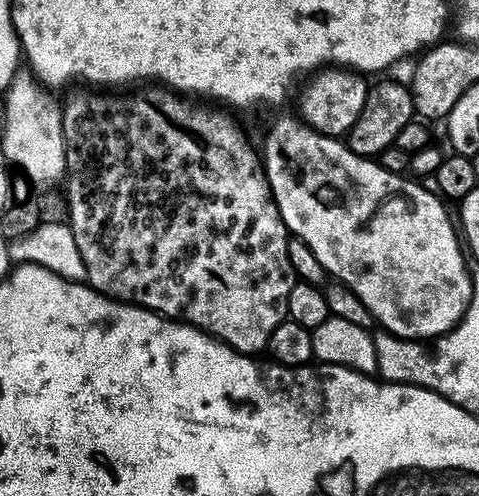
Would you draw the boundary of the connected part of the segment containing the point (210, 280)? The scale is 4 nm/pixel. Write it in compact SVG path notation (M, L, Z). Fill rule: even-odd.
M151 84L146 88L139 88L136 90L139 90L136 94L127 94L124 98L118 98L118 96L115 95L118 93L115 92L92 92L90 89L83 88L80 94L75 94L68 102L64 101L62 103L64 148L65 156L67 157L65 183L67 182L68 216L66 215L66 217L69 219L69 225L73 232L73 240L77 240L77 248L81 252L81 260L85 260L85 272L87 273L85 281L88 286L92 286L97 292L101 292L110 298L115 298L119 302L129 302L133 306L143 306L146 310L152 310L153 312L163 315L164 318L173 318L177 322L187 322L189 325L197 327L198 330L203 330L206 334L211 334L214 338L218 338L219 341L223 342L226 346L231 346L233 349L239 351L240 354L258 355L258 350L260 350L260 352L266 351L269 336L273 336L273 328L280 326L287 318L289 288L293 288L293 284L297 280L293 268L289 264L289 248L287 247L289 235L287 232L287 225L281 220L279 209L275 203L275 197L271 194L271 185L267 179L266 172L263 171L260 151L256 149L256 147L255 150L251 147L250 140L243 135L242 128L235 123L235 118L231 115L234 113L228 112L218 105L199 104L203 106L194 106L194 104L191 103L194 101L192 101L190 97L173 90L168 90L167 87L162 84Z

